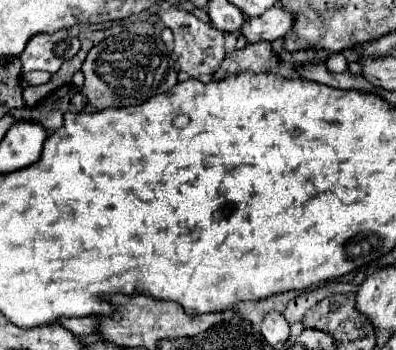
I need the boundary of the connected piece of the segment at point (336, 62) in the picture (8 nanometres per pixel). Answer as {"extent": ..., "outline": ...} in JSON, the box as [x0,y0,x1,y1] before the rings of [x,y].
{"extent":[326,53,346,73],"outline":[[[332,53],[330,59],[326,61],[326,67],[328,67],[330,71],[334,71],[334,73],[342,73],[342,71],[346,69],[346,59],[344,59],[344,55],[342,55],[342,53]]]}

